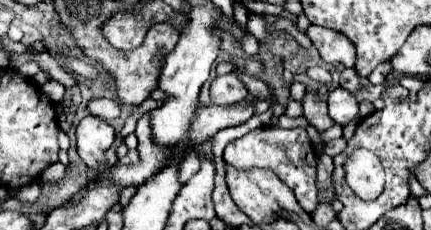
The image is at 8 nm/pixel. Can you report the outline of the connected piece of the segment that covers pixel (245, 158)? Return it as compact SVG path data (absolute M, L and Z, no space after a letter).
M265 125L259 129L249 131L237 141L231 141L225 151L223 159L227 165L235 169L251 169L251 167L261 167L261 169L271 169L285 185L289 185L299 201L299 205L311 213L317 207L317 185L315 185L315 149L311 145L311 139L303 127L297 129L281 129L273 125Z

